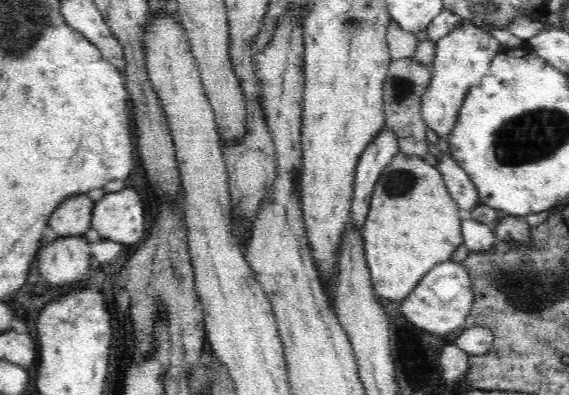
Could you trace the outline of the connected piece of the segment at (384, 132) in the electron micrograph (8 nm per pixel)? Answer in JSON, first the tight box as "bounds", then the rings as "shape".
{"bounds":[350,127,399,230],"shape":[[[384,127],[361,154],[355,172],[350,209],[350,224],[356,226],[358,230],[362,230],[365,219],[369,215],[375,183],[379,181],[381,172],[393,160],[393,156],[399,153],[395,133]]]}

